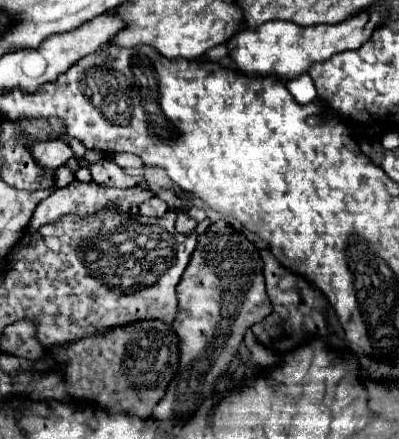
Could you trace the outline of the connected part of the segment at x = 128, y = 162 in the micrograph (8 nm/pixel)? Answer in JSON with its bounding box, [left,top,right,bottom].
[107,153,143,169]

